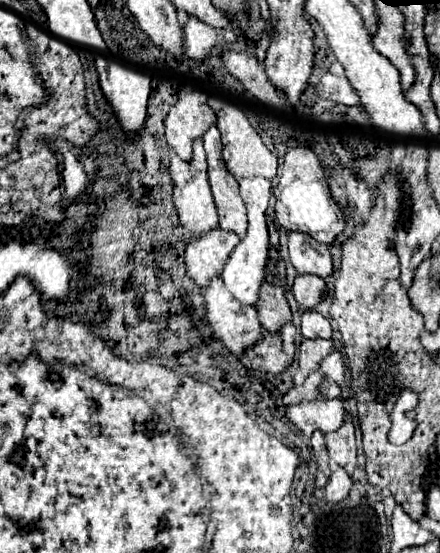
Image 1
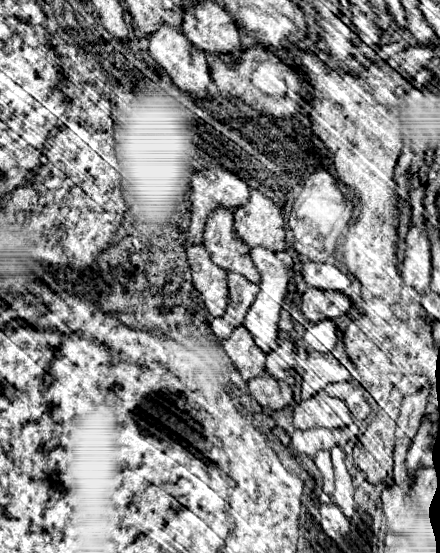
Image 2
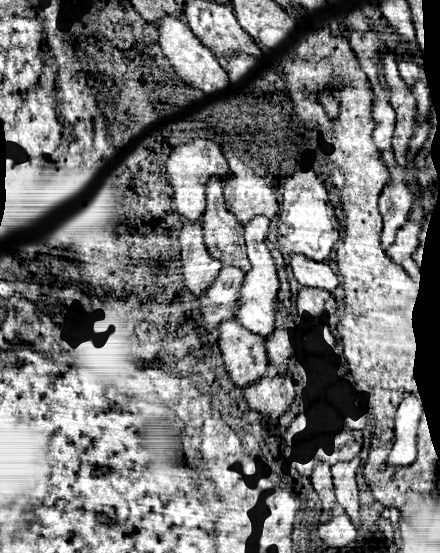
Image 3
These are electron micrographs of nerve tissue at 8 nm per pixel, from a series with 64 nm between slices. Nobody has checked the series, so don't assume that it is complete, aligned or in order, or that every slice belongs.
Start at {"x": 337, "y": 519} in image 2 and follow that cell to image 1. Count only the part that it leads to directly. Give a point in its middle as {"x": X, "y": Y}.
{"x": 339, "y": 488}

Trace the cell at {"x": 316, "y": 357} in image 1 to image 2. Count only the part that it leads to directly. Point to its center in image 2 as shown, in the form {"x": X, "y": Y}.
{"x": 321, "y": 370}

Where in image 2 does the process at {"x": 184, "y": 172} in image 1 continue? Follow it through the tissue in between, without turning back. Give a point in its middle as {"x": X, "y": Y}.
{"x": 212, "y": 282}

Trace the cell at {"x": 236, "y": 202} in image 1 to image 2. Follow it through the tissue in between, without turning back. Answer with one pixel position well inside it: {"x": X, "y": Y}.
{"x": 232, "y": 254}

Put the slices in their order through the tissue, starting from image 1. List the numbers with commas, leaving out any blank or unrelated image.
1, 3, 2

